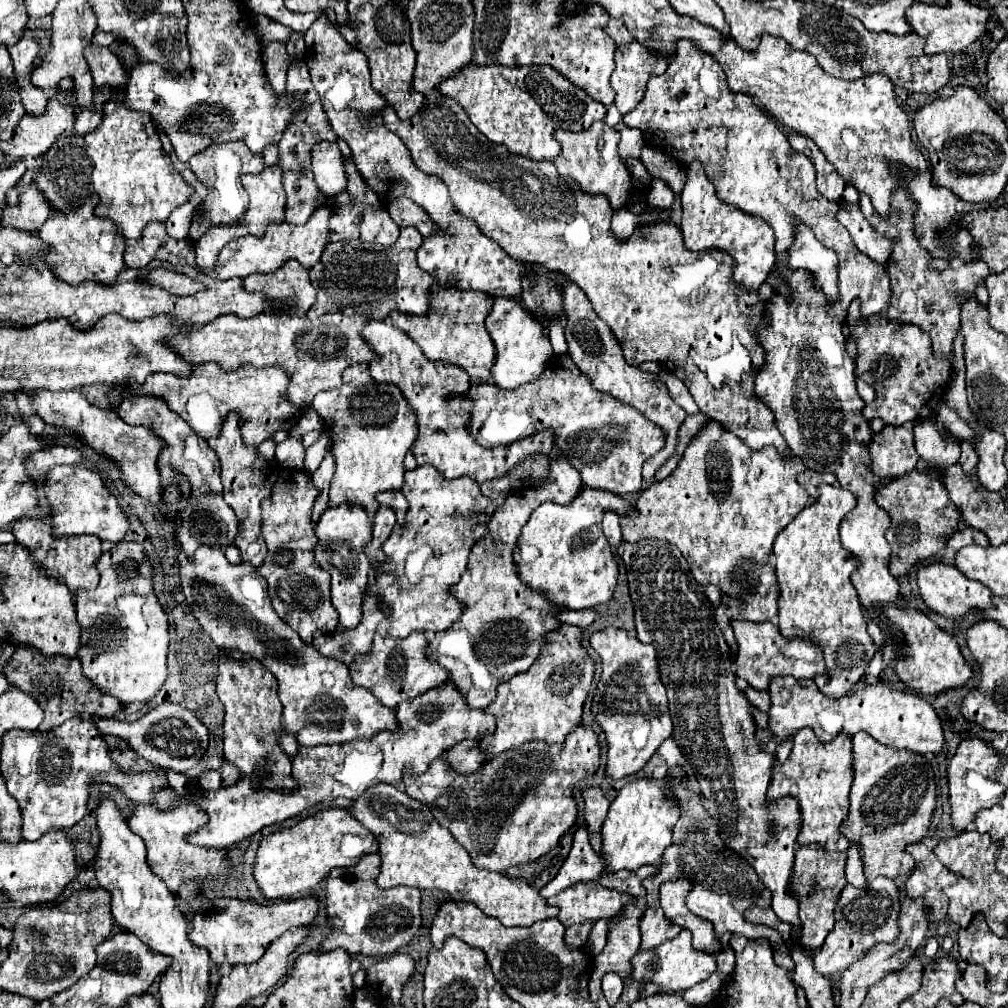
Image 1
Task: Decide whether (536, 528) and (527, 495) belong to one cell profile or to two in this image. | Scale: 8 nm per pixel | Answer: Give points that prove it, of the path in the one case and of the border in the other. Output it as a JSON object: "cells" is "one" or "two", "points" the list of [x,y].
{"cells":"two","points":[[517,548],[521,531],[528,523],[532,512],[535,512],[536,508],[539,508],[544,502],[550,501],[558,504]]}

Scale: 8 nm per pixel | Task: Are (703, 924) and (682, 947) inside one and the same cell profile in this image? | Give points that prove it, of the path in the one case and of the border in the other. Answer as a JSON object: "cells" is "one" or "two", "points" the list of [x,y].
{"cells":"two","points":[[687,929],[691,932],[693,948],[715,956]]}

